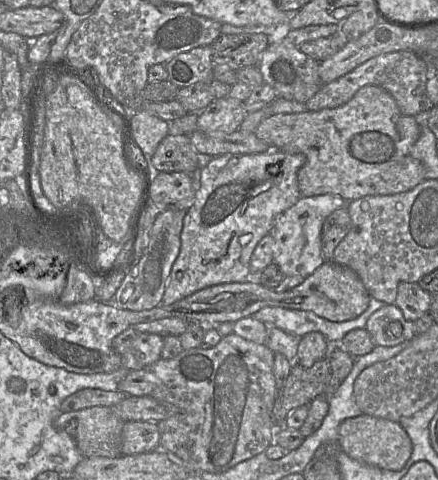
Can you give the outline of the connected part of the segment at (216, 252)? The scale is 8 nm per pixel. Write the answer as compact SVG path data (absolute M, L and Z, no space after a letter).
M279 150L203 158L203 165L196 173L195 200L183 221L180 252L173 264L160 305L173 304L206 287L251 280L250 261L255 247L264 236L272 233L280 215L301 197L297 173L305 161L306 157L302 153Z

